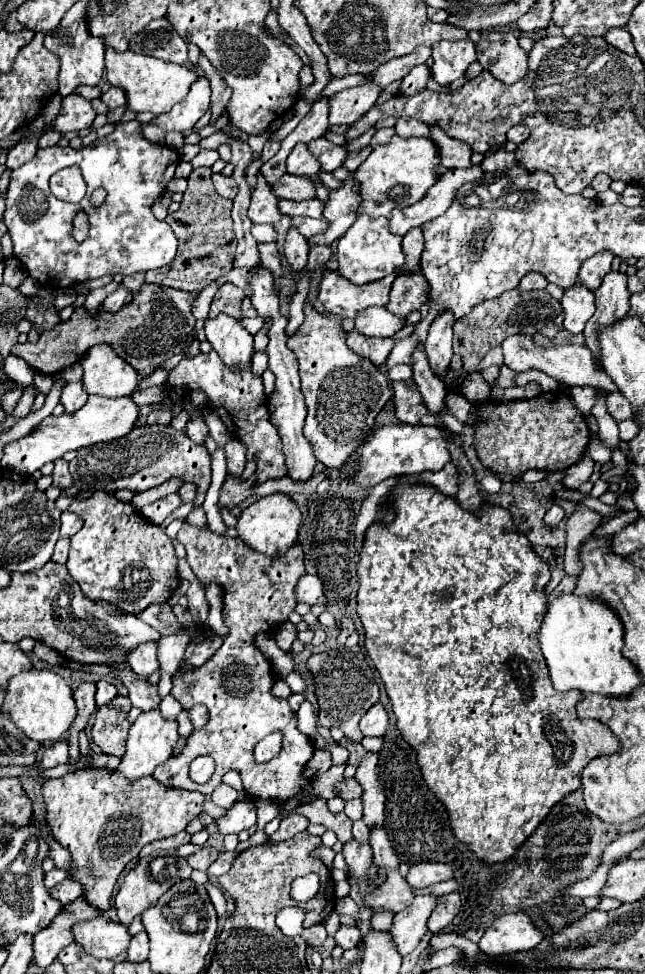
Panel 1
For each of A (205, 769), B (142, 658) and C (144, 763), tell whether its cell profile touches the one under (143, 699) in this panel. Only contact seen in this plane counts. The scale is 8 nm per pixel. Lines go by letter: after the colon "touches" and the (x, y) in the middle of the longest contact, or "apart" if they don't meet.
A: apart
B: touches (133, 672)
C: touches (151, 710)

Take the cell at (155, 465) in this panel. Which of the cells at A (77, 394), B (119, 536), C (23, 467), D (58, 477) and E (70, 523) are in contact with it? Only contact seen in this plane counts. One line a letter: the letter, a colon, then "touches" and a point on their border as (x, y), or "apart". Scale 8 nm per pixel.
A: apart
B: touches (104, 491)
C: touches (109, 441)
D: touches (70, 473)
E: apart

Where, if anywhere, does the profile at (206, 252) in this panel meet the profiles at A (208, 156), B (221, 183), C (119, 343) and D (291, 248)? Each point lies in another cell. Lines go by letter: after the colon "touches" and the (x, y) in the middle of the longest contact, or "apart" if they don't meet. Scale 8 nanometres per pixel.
A: touches (202, 167)
B: touches (216, 191)
C: touches (171, 287)
D: apart

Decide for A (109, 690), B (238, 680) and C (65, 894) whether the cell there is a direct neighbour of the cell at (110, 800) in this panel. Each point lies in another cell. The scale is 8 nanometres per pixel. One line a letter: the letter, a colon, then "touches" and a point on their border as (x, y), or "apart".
A: apart
B: touches (177, 787)
C: touches (79, 883)

